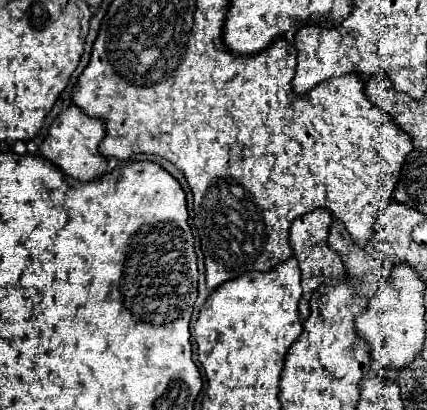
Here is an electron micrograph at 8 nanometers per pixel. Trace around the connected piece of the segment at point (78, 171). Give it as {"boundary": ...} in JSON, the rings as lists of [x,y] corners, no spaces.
{"boundary":[[[70,106],[50,126],[48,138],[40,146],[40,156],[58,166],[64,174],[72,176],[74,180],[98,180],[106,172],[106,158],[98,154],[98,144],[104,138],[104,130],[104,122],[98,122],[98,118],[86,118],[86,114],[82,114],[76,106]]]}

